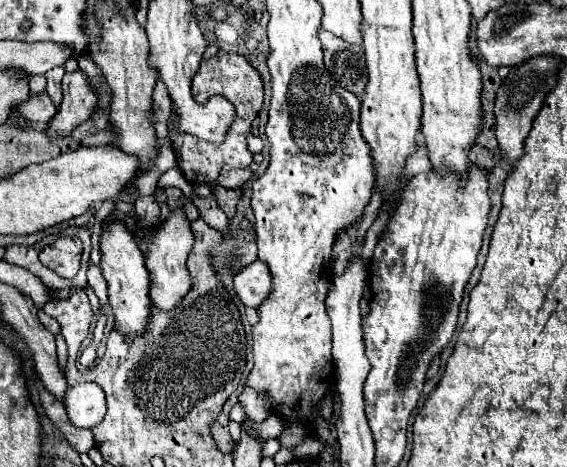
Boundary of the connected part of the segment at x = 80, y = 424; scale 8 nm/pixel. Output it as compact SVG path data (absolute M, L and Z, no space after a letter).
M83 382L67 388L63 398L69 422L77 428L93 428L105 416L105 394L95 382Z

